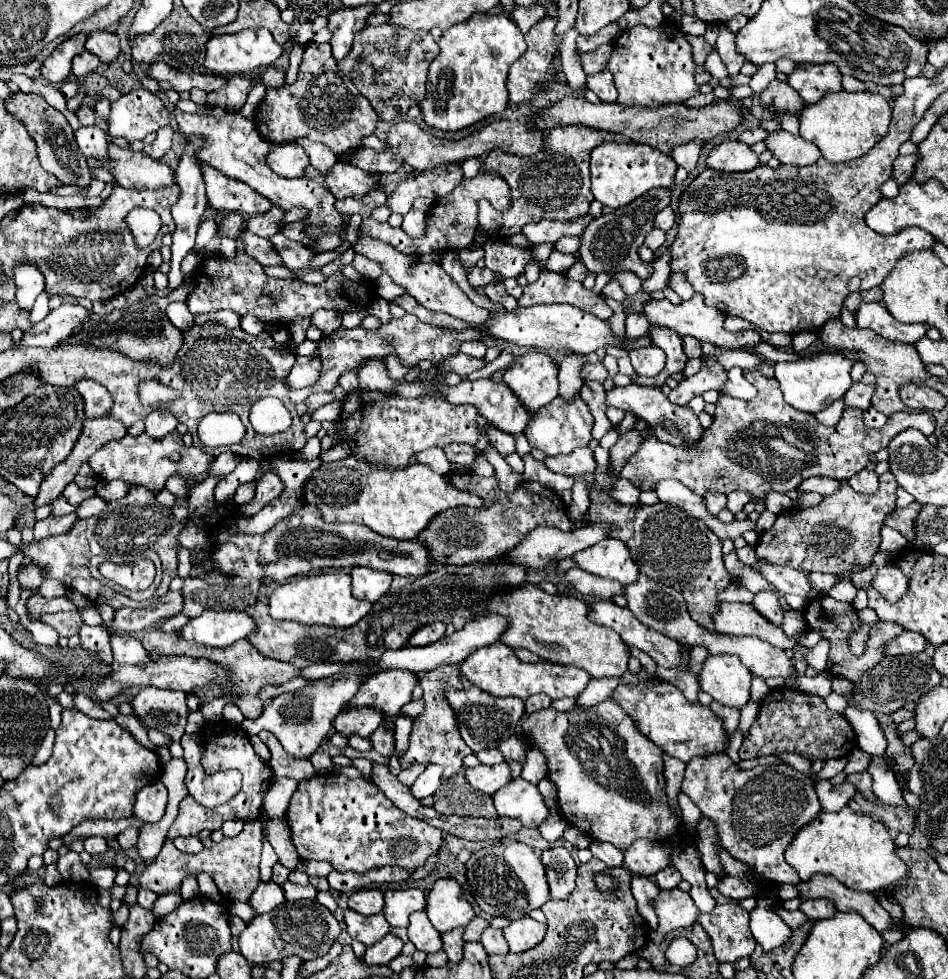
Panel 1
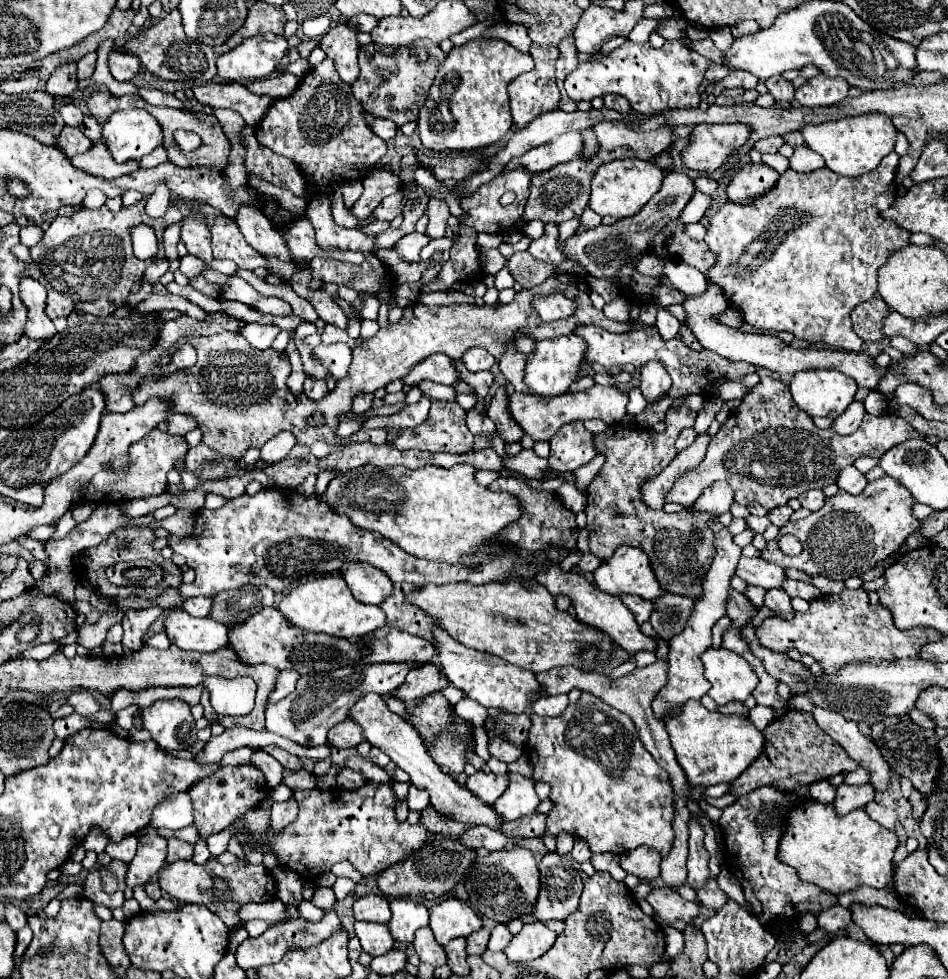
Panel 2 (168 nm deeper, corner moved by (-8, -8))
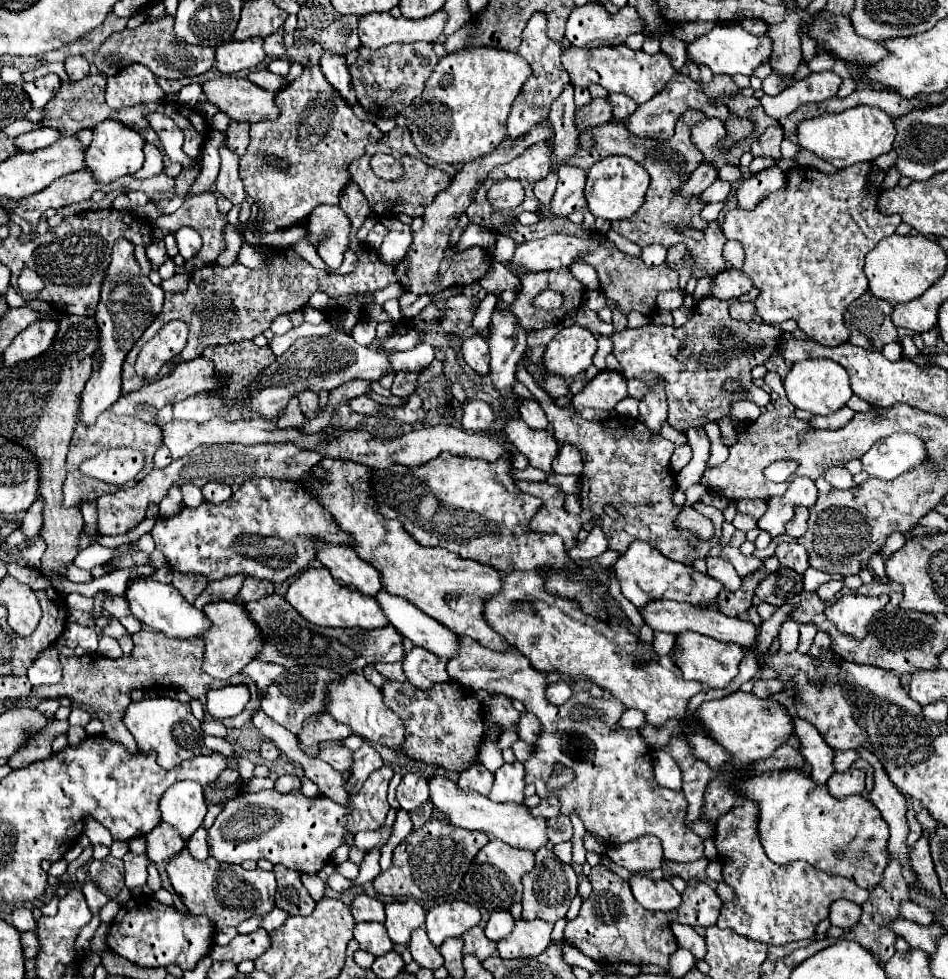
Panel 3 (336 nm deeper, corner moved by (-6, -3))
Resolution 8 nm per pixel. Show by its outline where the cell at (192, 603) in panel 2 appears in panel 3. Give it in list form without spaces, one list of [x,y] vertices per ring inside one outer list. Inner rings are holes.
[[[232,575],[232,577],[224,577],[220,581],[212,581],[206,585],[206,591],[202,591],[196,601],[194,601],[194,607],[196,609],[204,609],[208,603],[214,603],[214,601],[234,601],[238,589],[242,587],[242,581],[244,581],[244,575]]]

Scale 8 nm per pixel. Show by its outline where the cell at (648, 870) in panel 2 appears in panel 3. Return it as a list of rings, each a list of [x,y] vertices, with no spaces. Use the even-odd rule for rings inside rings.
[[[654,835],[638,837],[624,845],[612,845],[612,847],[608,847],[606,855],[616,865],[622,865],[630,873],[658,869],[658,867],[662,867],[662,861],[664,861],[660,841],[654,839]]]

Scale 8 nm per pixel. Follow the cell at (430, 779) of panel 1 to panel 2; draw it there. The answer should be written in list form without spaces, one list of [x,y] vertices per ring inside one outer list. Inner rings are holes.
[[[410,786],[410,792],[408,792],[408,810],[424,810],[428,806],[428,792],[420,792],[416,786]]]

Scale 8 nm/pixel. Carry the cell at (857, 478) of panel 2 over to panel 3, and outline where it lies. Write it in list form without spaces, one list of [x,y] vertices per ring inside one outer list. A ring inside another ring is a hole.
[[[830,467],[830,471],[826,471],[824,479],[838,489],[852,489],[854,481],[852,481],[852,473],[846,471],[846,467]]]

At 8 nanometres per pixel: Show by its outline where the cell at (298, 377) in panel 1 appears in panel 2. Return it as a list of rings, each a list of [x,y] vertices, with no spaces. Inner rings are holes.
[[[306,380],[304,382],[304,394],[310,398],[310,400],[322,400],[326,396],[328,388],[326,384],[320,384],[320,380]]]

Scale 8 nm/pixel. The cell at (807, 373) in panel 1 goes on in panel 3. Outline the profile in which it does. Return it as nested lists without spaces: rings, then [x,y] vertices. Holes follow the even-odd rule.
[[[808,359],[794,363],[788,371],[788,377],[784,379],[784,389],[790,403],[794,403],[796,409],[810,411],[812,415],[830,415],[844,407],[846,401],[852,397],[846,369],[834,363],[832,359]]]

